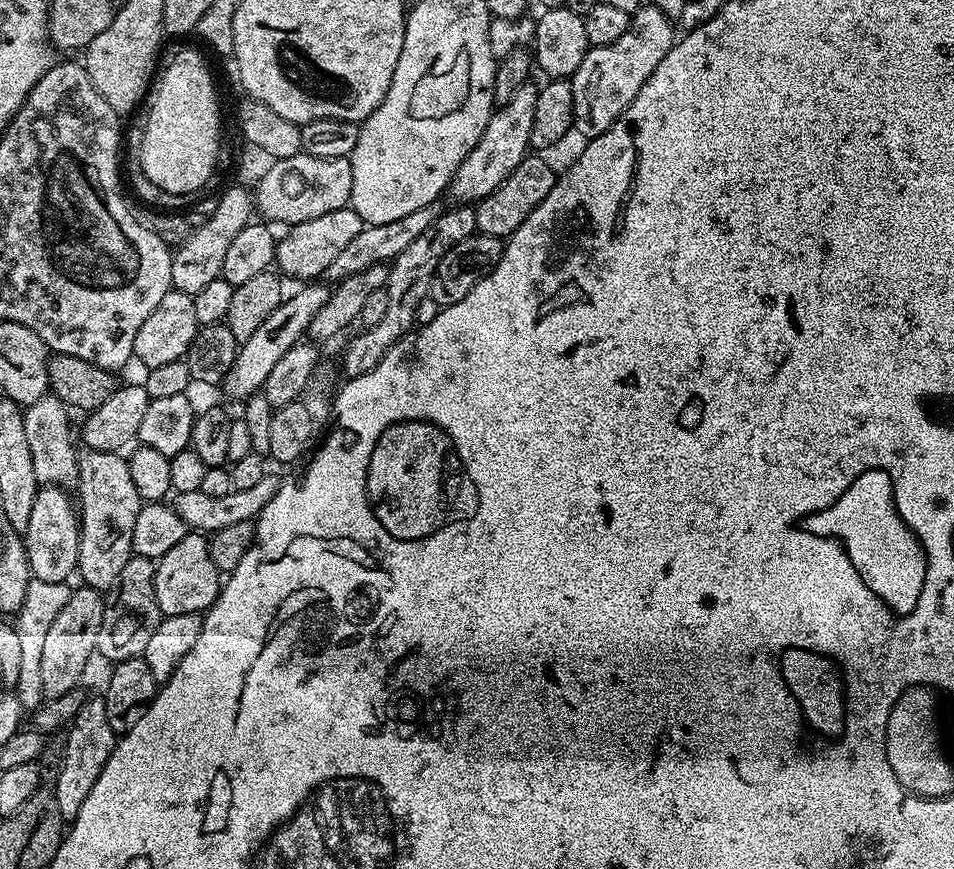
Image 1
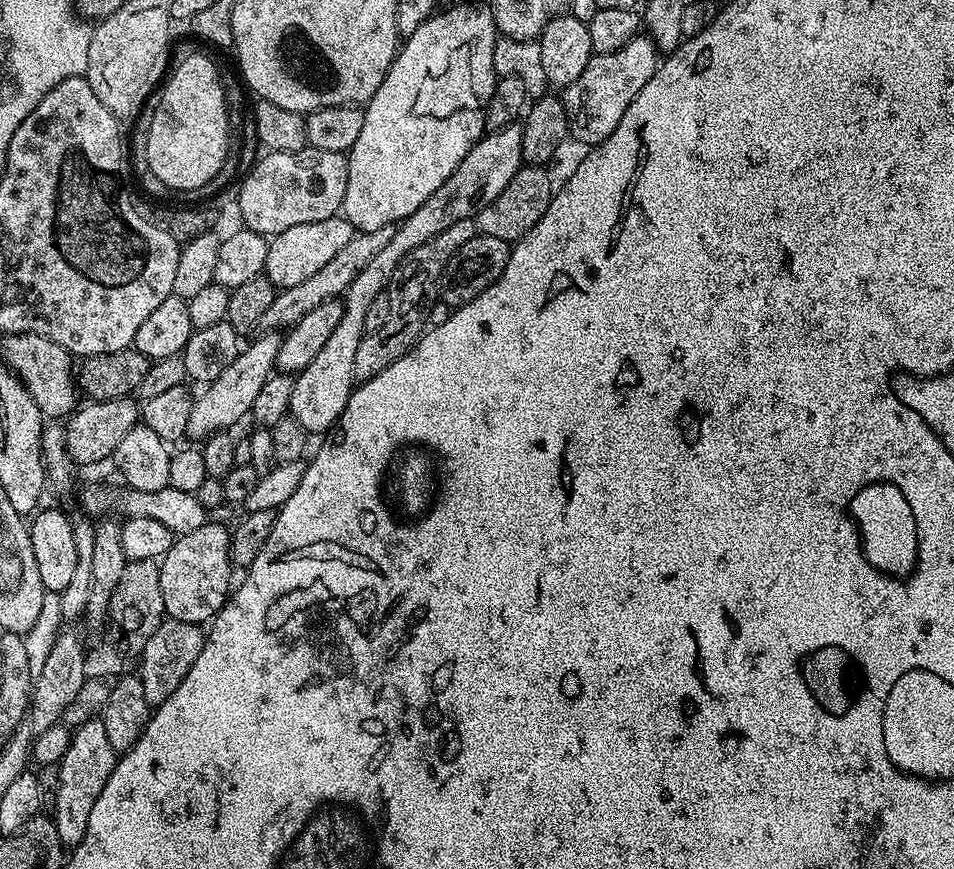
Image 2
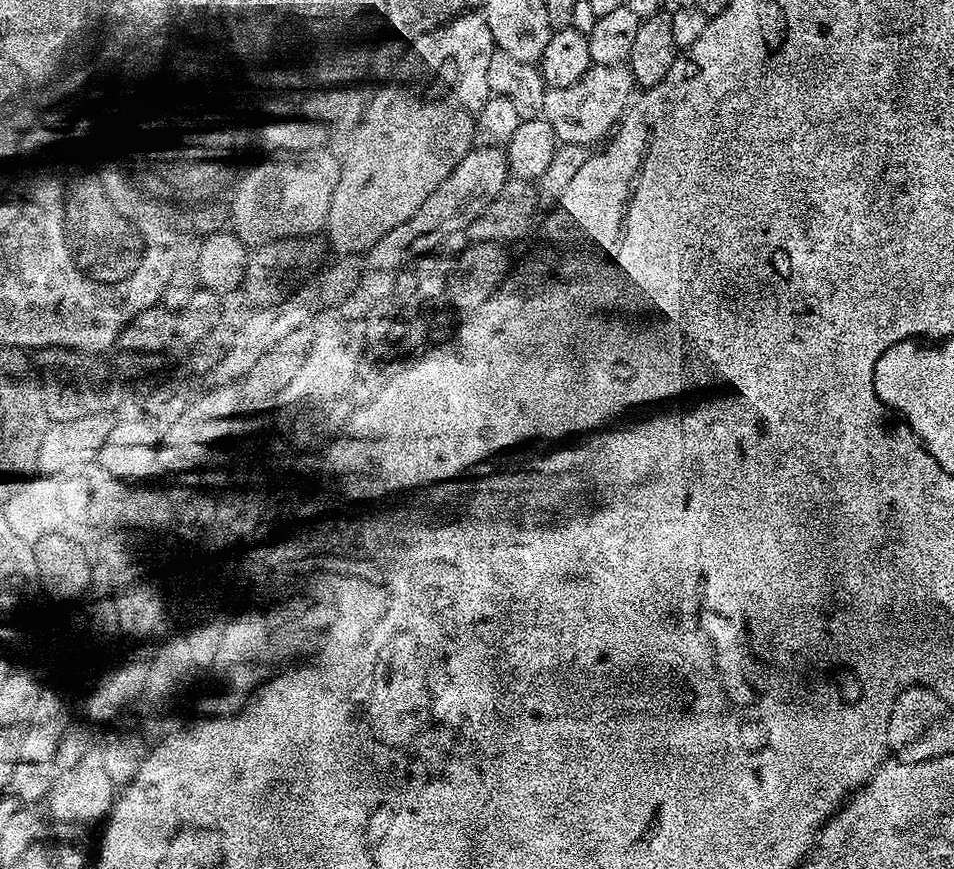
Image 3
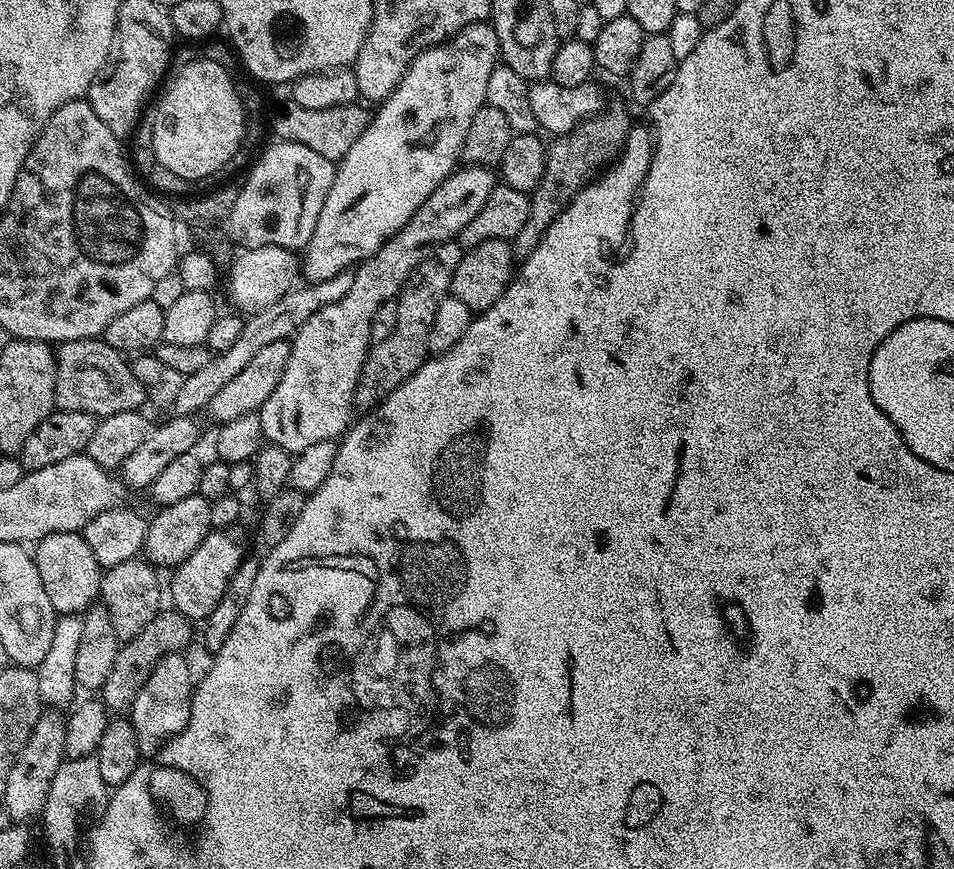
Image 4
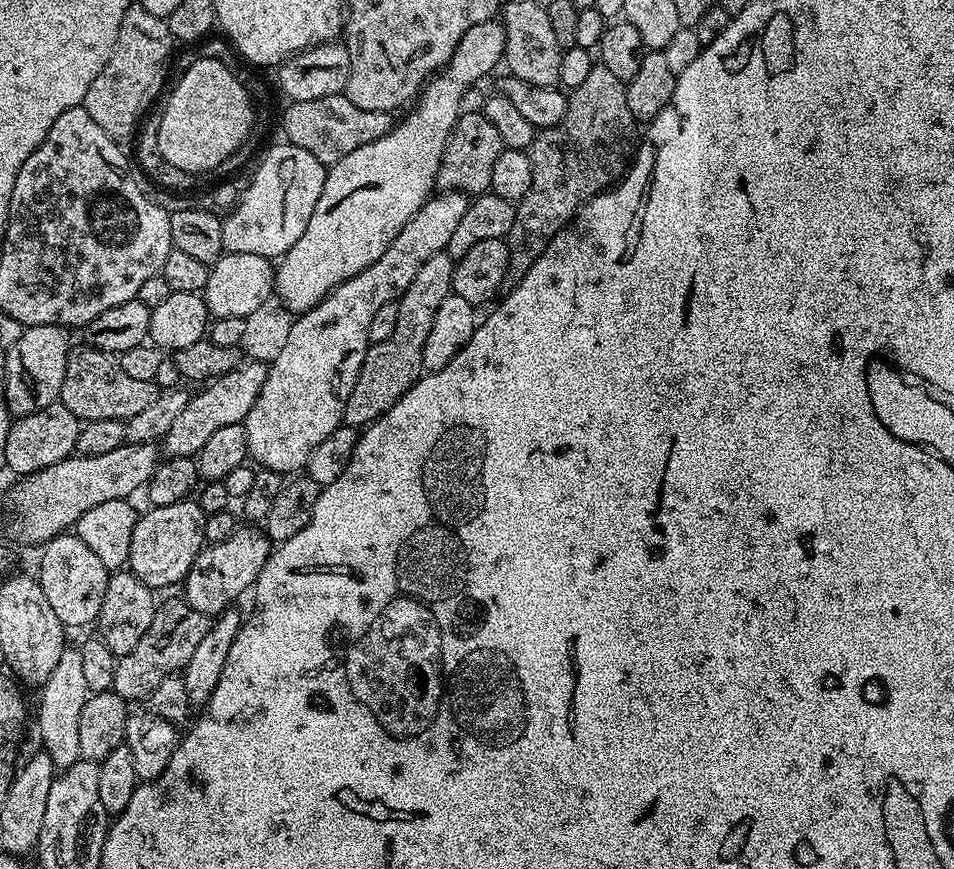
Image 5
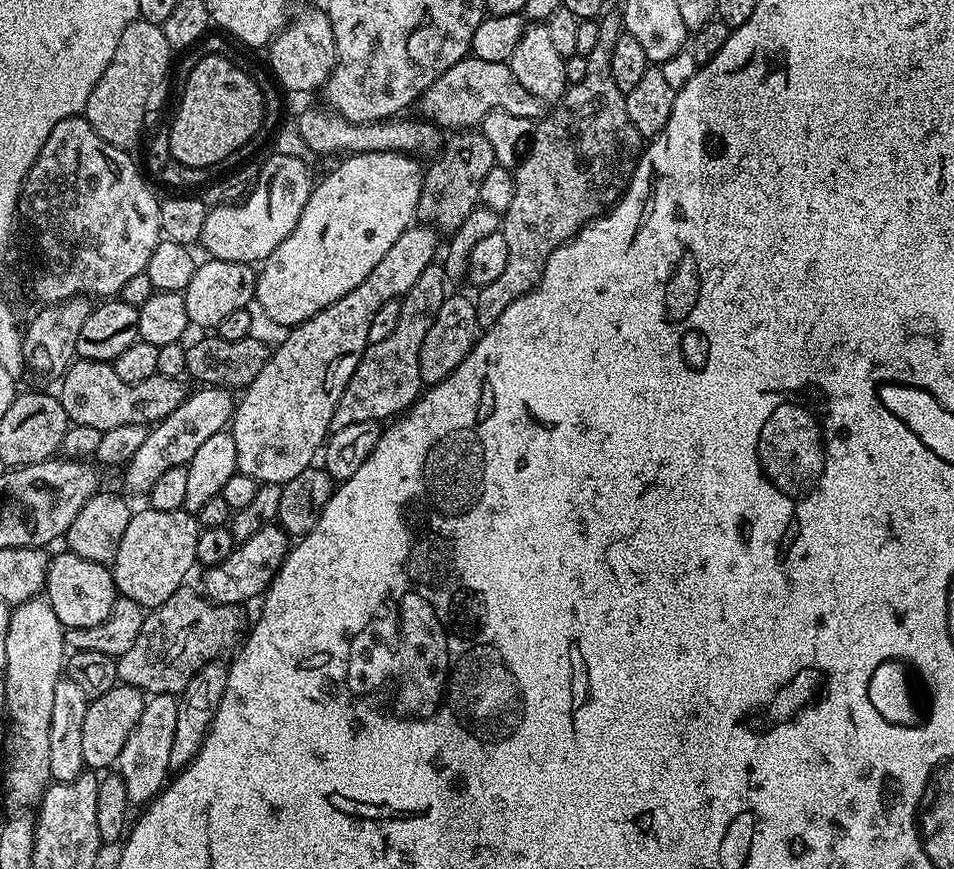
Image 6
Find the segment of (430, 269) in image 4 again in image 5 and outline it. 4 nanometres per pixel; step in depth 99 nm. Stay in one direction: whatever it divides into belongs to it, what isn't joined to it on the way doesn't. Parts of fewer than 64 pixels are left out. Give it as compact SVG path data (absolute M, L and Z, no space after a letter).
M447 251L434 254L434 258L426 258L426 262L418 266L418 274L414 274L414 282L406 286L406 290L399 298L398 322L394 325L394 334L390 334L390 338L382 342L371 345L362 362L362 370L346 402L345 425L373 424L420 379L425 371L422 350L426 346L426 337L430 335L430 326L434 326L434 314L438 314L438 306L442 306L442 302L446 302L446 298L453 295L452 275L455 269L456 265Z

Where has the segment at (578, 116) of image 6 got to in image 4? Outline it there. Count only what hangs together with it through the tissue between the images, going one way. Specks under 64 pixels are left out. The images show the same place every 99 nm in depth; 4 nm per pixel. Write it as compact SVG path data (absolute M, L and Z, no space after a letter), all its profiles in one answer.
M622 105L605 107L603 112L583 120L574 130L555 137L548 144L546 170L542 174L542 182L530 193L532 205L526 218L526 226L518 230L516 239L511 241L513 253L517 257L527 258L538 246L538 242L546 234L546 230L556 221L560 211L570 203L576 193L591 184L602 170L616 163L628 140L628 131L634 126L634 120Z

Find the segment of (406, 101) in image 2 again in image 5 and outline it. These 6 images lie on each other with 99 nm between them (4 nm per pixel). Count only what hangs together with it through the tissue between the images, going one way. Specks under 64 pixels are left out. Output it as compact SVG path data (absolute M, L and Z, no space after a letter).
M493 18L478 22L478 26L470 26L470 30L462 34L462 42L458 42L448 63L424 85L415 101L416 109L401 124L400 121L393 123L392 129L378 138L378 142L358 146L354 154L346 154L346 158L328 168L326 186L322 186L318 206L314 206L314 214L310 214L310 222L306 222L302 238L290 246L286 255L279 257L274 268L274 296L285 309L293 314L309 312L339 284L354 278L354 274L366 270L366 266L378 262L378 258L386 254L386 246L398 238L402 226L406 226L412 215L433 195L442 154L456 127L456 119L465 107L464 95L471 90L472 84L490 75L496 67L501 67L505 46L504 25L499 19Z

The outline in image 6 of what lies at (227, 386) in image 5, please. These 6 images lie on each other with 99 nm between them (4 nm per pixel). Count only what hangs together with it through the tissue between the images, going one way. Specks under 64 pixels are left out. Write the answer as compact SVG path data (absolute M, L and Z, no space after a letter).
M200 386L197 392L185 395L184 400L166 418L148 428L146 442L138 446L134 458L123 465L124 484L132 492L147 494L150 486L170 466L186 466L197 453L198 446L212 434L218 434L229 427L234 411L234 396L227 388Z

